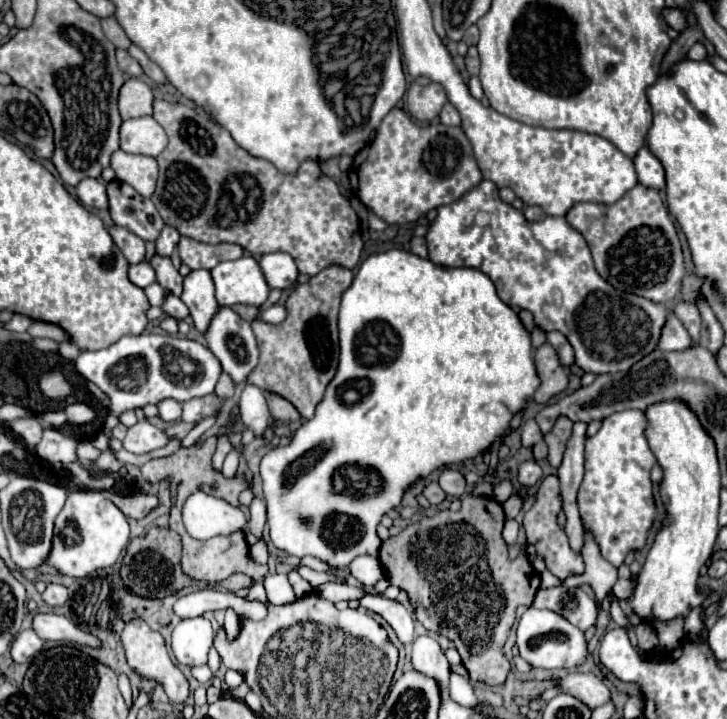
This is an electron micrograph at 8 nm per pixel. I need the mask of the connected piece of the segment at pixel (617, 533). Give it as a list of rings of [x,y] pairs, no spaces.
[[[624,410],[608,416],[600,430],[586,440],[586,474],[578,492],[578,508],[586,532],[590,532],[600,546],[600,554],[616,568],[626,560],[628,552],[638,552],[646,546],[646,538],[656,520],[656,504],[652,496],[650,470],[656,464],[656,458],[646,440],[646,414],[640,410]]]

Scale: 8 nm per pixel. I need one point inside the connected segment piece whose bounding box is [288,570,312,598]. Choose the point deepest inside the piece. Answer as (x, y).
(301, 587)

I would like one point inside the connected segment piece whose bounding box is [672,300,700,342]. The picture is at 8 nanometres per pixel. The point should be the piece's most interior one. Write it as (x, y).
(687, 313)

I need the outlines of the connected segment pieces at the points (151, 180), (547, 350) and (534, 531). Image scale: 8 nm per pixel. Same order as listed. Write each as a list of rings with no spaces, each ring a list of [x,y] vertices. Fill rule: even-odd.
[[[122,150],[112,154],[112,170],[118,180],[130,184],[136,192],[150,198],[158,182],[158,162],[150,156],[132,156]]]
[[[542,344],[536,354],[534,354],[536,366],[538,366],[538,374],[542,378],[540,388],[534,394],[534,400],[540,404],[546,404],[550,398],[558,396],[560,392],[566,390],[568,386],[568,368],[560,362],[556,350],[552,348],[552,344]]]
[[[550,474],[542,478],[542,484],[534,496],[534,506],[524,514],[524,530],[528,536],[528,542],[534,544],[536,554],[540,558],[544,558],[546,562],[546,570],[550,570],[556,578],[564,580],[572,574],[582,574],[584,572],[584,560],[582,556],[578,556],[576,552],[570,550],[568,540],[564,530],[556,524],[556,516],[562,510],[562,502],[560,502],[560,486],[558,486],[558,476]]]

